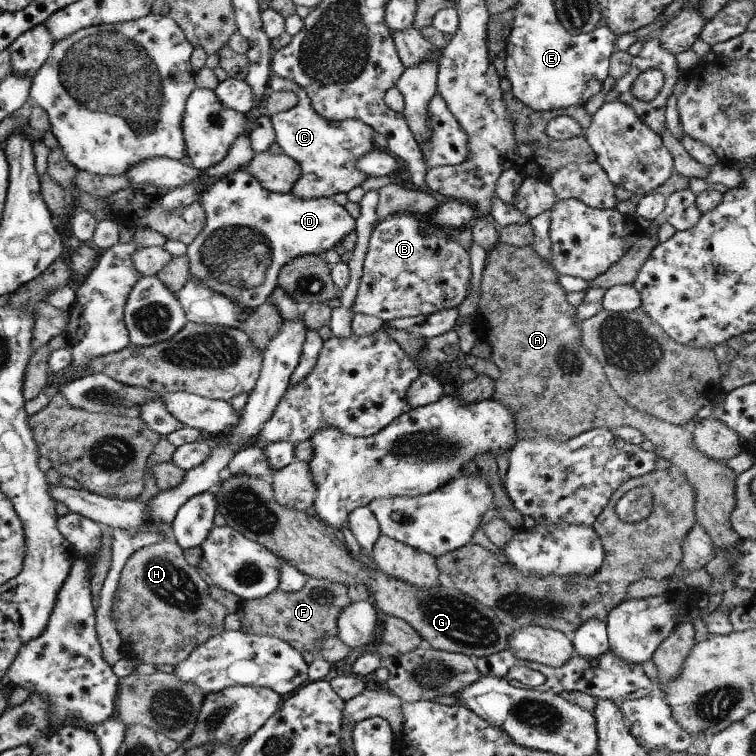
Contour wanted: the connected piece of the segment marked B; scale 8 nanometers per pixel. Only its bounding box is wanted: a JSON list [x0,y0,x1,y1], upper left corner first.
[351,214,469,322]

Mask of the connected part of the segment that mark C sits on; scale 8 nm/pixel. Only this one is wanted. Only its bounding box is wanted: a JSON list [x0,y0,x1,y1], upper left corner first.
[268,74,373,200]

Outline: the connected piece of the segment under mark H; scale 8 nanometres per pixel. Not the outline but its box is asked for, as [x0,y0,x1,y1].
[110,538,228,664]

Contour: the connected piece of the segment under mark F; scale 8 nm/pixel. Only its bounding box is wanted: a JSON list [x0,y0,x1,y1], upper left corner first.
[240,577,351,657]

